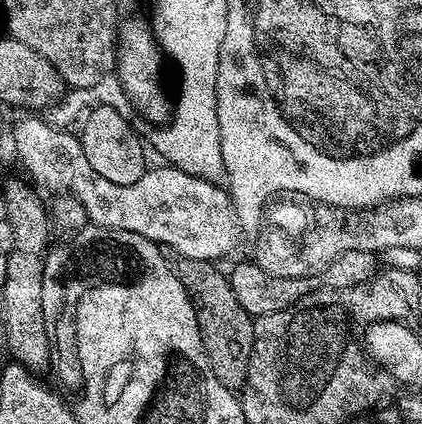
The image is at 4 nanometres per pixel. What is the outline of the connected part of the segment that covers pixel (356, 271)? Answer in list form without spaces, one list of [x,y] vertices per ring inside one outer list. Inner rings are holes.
[[[348,249],[316,277],[276,277],[260,269],[256,263],[237,265],[233,270],[228,270],[227,276],[231,283],[231,291],[235,291],[235,299],[239,299],[239,307],[243,307],[243,311],[247,311],[250,317],[256,319],[271,315],[275,311],[285,311],[309,293],[316,293],[322,289],[346,289],[367,283],[379,272],[377,261],[378,258],[374,254]]]

